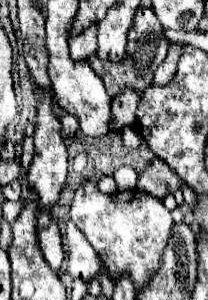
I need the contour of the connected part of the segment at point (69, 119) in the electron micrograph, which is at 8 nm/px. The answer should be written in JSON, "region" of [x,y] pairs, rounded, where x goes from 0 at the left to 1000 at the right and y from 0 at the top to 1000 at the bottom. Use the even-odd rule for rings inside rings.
{"region":[[[308,383],[308,390],[288,390],[288,410],[298,410],[298,437],[308,437],[308,450],[327,450],[327,457],[346,457],[365,437],[375,437],[375,403],[365,403],[365,390],[346,390],[346,383]]]}

